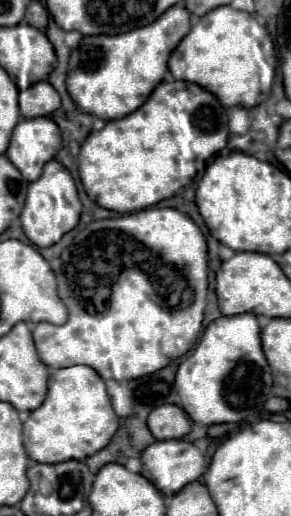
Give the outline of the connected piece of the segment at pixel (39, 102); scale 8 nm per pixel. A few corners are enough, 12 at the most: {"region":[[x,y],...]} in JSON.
{"region":[[48,83],[20,91],[24,117],[44,117],[60,107]]}

